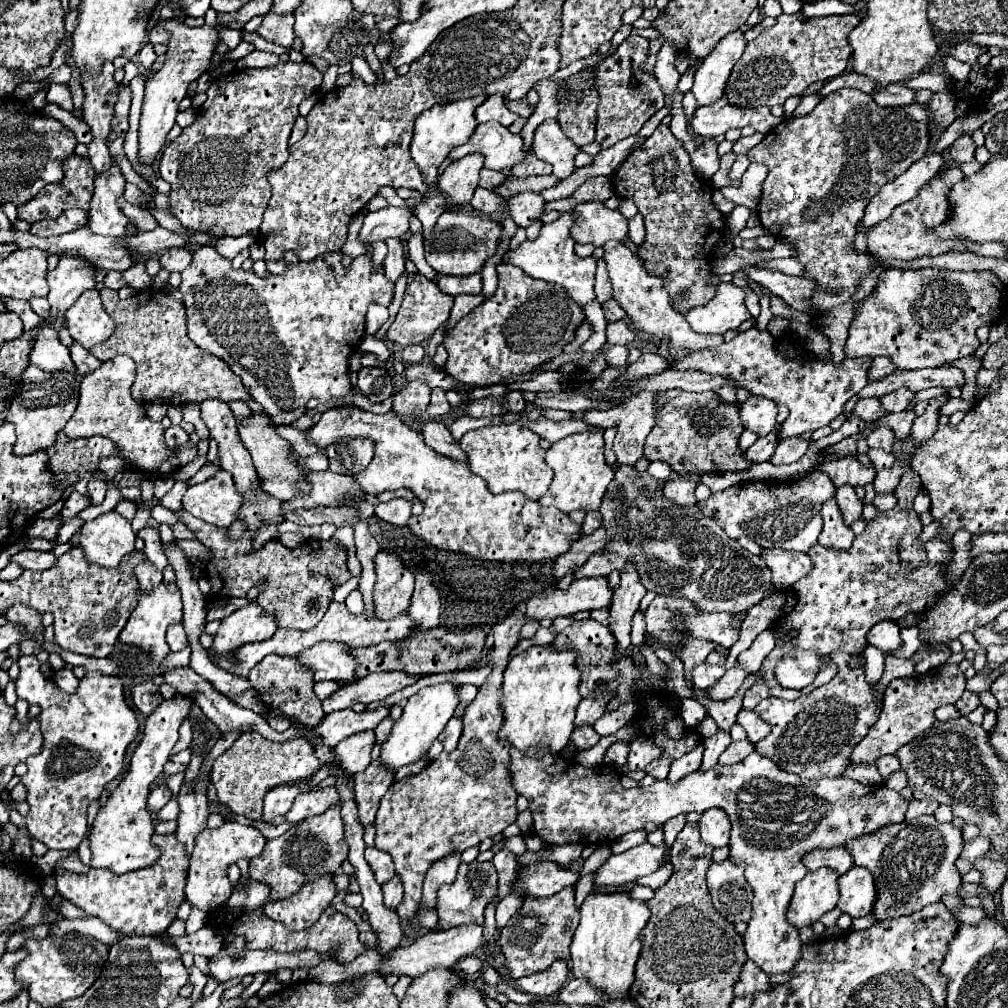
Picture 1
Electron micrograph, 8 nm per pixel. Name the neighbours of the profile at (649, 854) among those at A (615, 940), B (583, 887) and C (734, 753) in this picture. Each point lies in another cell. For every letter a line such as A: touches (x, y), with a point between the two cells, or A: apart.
A: touches (609, 889)
B: touches (594, 880)
C: apart

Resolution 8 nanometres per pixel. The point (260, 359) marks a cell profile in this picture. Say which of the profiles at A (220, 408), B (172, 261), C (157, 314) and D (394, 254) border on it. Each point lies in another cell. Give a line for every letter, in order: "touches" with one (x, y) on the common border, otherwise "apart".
A: apart
B: touches (191, 261)
C: touches (213, 354)
D: touches (386, 274)

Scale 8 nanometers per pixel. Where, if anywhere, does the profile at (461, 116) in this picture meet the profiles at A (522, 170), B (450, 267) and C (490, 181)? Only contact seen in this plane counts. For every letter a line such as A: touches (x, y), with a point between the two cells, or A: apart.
A: apart
B: apart
C: apart

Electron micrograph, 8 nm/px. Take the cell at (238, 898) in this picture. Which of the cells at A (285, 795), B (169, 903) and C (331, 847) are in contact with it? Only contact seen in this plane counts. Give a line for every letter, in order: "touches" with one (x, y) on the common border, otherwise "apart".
A: apart
B: apart
C: touches (257, 881)

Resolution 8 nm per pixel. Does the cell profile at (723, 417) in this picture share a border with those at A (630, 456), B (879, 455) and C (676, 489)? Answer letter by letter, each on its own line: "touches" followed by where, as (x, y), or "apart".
A: touches (652, 426)
B: apart
C: touches (688, 471)

